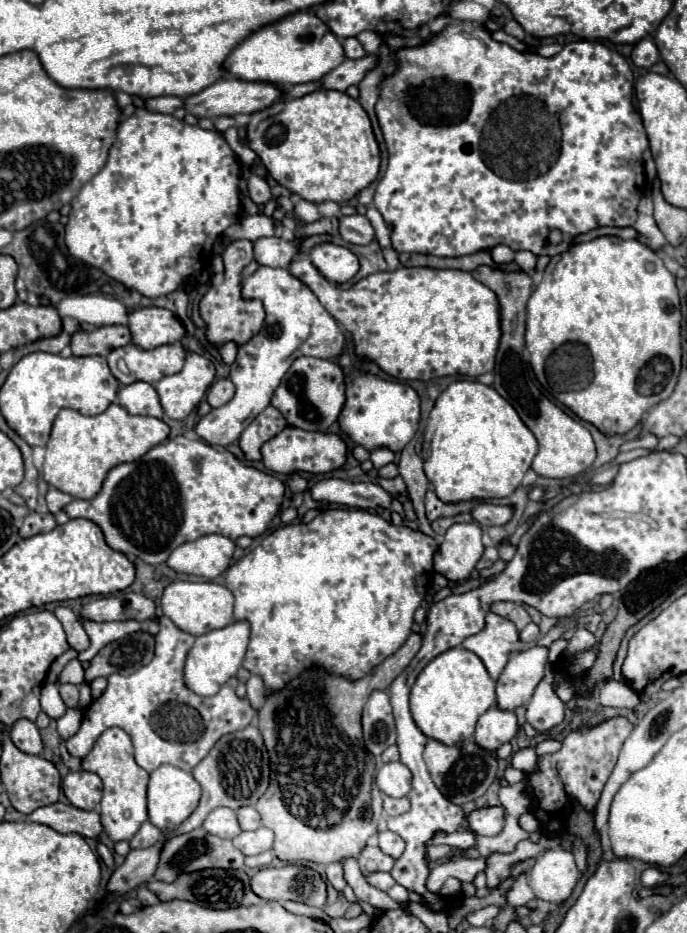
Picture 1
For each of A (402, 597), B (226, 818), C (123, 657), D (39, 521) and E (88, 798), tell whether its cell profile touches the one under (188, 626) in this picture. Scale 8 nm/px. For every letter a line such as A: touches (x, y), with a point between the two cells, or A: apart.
A: touches (233, 598)
B: apart
C: apart
D: apart
E: apart

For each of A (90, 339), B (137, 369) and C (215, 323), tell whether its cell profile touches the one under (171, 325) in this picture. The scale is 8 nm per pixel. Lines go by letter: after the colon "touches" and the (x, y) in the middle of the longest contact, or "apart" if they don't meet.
A: touches (130, 332)
B: touches (154, 347)
C: apart

